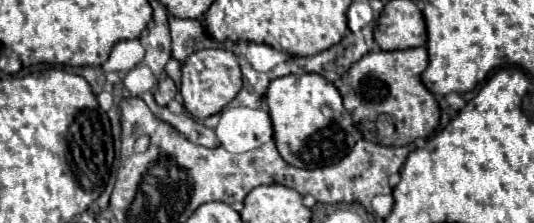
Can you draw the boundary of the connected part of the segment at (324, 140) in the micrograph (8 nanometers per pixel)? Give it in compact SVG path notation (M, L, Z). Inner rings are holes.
M318 73L286 75L270 81L266 91L266 105L274 127L274 141L278 153L292 167L328 167L344 159L354 143L362 137L344 109L338 89Z

